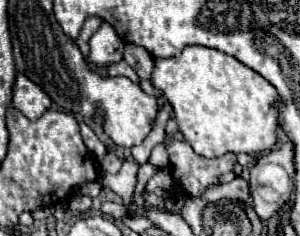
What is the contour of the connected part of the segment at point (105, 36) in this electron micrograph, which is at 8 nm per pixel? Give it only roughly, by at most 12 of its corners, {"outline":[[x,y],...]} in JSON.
{"outline":[[109,22],[89,38],[89,62],[109,66],[125,42]]}

